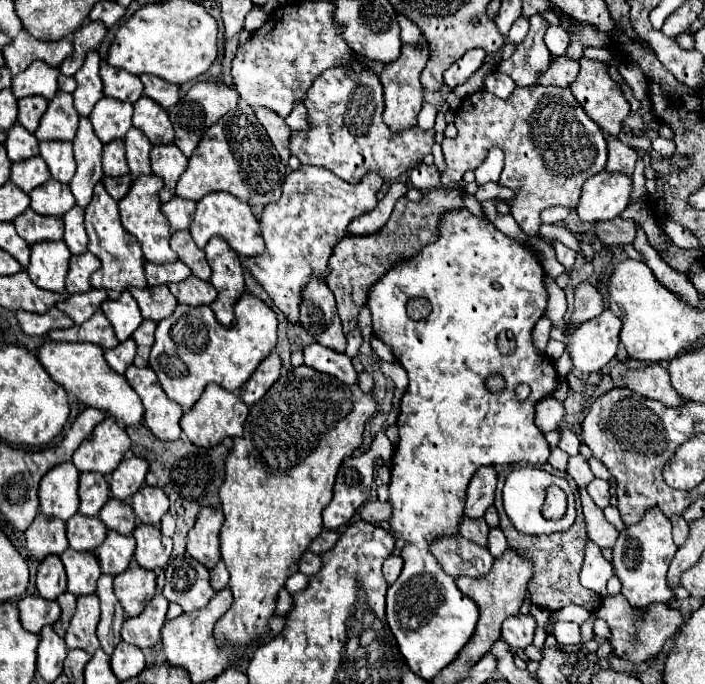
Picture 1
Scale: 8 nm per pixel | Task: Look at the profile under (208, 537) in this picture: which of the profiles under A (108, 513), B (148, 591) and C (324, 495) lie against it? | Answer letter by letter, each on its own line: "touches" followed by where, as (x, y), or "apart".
A: apart
B: apart
C: touches (220, 531)

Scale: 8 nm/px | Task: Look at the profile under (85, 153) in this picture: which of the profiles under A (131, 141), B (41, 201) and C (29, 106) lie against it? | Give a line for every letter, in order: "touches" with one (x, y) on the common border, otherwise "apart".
A: apart
B: touches (72, 193)
C: apart

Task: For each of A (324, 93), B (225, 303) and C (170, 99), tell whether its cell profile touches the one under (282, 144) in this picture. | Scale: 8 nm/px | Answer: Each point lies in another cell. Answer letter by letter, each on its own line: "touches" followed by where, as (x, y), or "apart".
A: touches (289, 144)
B: apart
C: apart

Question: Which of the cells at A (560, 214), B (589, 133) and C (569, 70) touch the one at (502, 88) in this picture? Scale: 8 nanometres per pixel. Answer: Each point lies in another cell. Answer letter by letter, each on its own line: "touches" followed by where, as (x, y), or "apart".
A: apart
B: touches (500, 97)
C: apart

